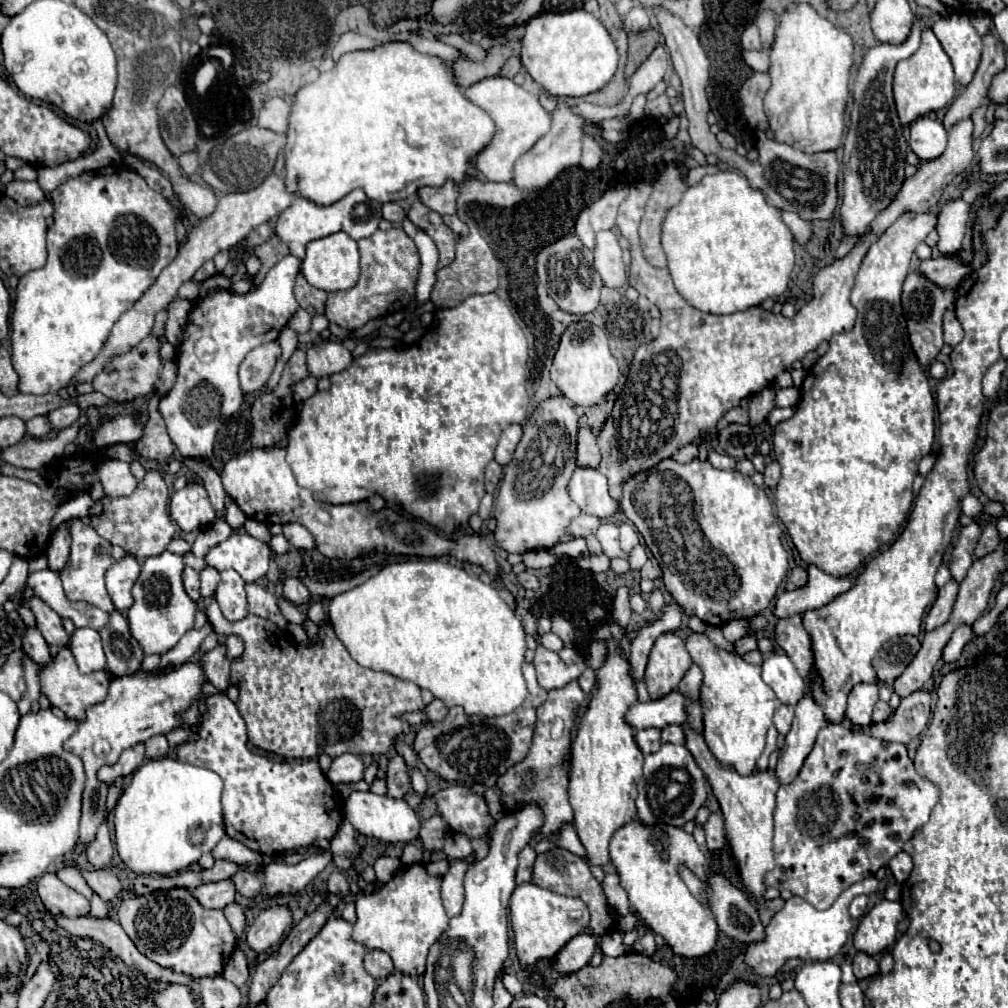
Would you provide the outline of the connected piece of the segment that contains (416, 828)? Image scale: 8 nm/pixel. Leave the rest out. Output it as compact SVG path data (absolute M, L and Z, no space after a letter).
M352 792L344 804L344 816L360 834L384 842L412 842L420 832L420 818L406 800L392 800L372 792Z

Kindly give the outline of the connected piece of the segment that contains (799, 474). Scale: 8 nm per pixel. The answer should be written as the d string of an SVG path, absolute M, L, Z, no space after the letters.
M926 212L926 214L904 214L900 216L878 240L876 244L870 246L866 258L862 260L862 266L858 270L856 276L856 286L852 290L852 306L858 310L858 318L856 318L856 326L846 332L846 334L838 334L830 338L830 348L828 352L818 358L818 362L812 366L812 370L808 370L808 378L804 378L802 388L800 388L800 400L798 400L798 408L796 414L778 424L774 428L774 454L776 454L776 462L782 466L782 478L778 482L776 488L776 498L774 504L778 508L778 516L784 522L784 526L788 528L788 534L800 554L800 558L810 566L818 566L822 572L834 576L834 578L842 578L848 576L852 572L856 572L870 554L874 554L876 550L880 550L880 546L888 544L894 540L896 532L900 530L902 522L906 520L914 494L912 494L912 482L918 474L918 462L922 460L922 456L926 456L932 450L934 444L934 396L928 384L928 378L922 370L922 366L918 364L916 356L912 356L912 344L908 338L908 328L906 328L906 320L902 320L902 308L900 308L900 294L902 294L902 282L908 274L910 268L910 258L916 250L916 246L920 242L924 242L924 238L930 234L930 230L936 228L936 214L934 212Z

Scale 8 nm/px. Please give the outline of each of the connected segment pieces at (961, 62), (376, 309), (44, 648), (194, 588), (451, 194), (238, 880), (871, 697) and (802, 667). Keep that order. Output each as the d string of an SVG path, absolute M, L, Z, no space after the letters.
M952 14L950 18L938 20L932 30L952 60L956 82L960 86L968 86L982 54L982 38L970 24L970 18L966 14Z
M402 228L388 232L376 230L370 238L358 240L360 248L360 280L354 288L330 292L326 300L326 318L340 328L362 328L368 320L404 310L414 298L420 256L414 240Z
M28 626L28 628L26 628L22 648L24 648L26 656L32 658L36 664L46 664L46 662L52 660L52 656L50 656L50 648L48 648L46 640L42 638L40 630L34 628L34 626Z
M190 566L184 568L184 574L182 574L182 580L184 580L184 588L188 592L188 596L198 602L200 600L200 574L196 570L192 570Z
M446 180L442 186L424 186L418 190L420 200L438 214L456 214L456 200L460 194L460 184L454 180Z
M244 870L236 872L232 876L232 882L236 884L238 894L242 894L246 898L256 898L260 894L260 880L250 872L244 872Z
M856 684L848 694L846 718L856 726L868 726L872 722L872 710L878 702L876 684Z
M790 616L776 622L774 628L778 646L788 654L788 658L796 664L798 674L804 680L812 678L812 648L810 648L810 636L802 626L802 618Z

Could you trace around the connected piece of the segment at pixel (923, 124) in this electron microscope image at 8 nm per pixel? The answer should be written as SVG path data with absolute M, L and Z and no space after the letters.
M924 116L910 126L908 144L910 144L912 152L924 162L940 156L946 148L946 140L948 140L948 134L946 134L944 126L930 116Z

